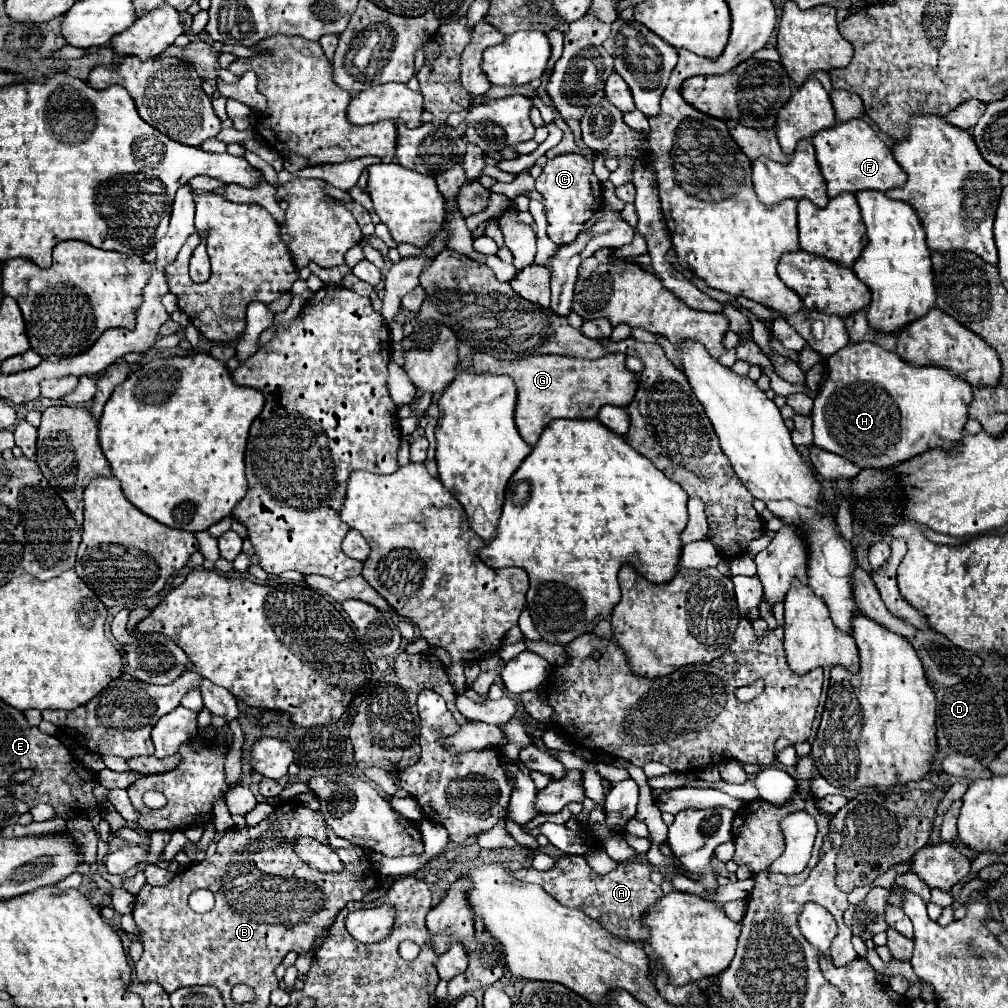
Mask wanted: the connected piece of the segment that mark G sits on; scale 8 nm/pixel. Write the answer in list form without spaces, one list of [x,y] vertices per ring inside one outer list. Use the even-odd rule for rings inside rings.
[[[474,354],[474,372],[492,372],[514,376],[518,388],[516,426],[520,436],[534,446],[550,420],[556,418],[596,418],[598,410],[606,404],[626,408],[638,388],[636,374],[626,368],[626,354],[606,354],[598,360],[568,358],[558,354],[528,356],[524,360],[496,360],[488,354]]]

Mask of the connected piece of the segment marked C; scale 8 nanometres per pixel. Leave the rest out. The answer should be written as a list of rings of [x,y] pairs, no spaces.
[[[558,154],[548,160],[542,174],[536,178],[536,190],[544,196],[546,218],[548,218],[548,236],[556,244],[574,242],[578,232],[584,230],[584,222],[592,218],[602,202],[602,184],[592,172],[592,160],[584,154]]]

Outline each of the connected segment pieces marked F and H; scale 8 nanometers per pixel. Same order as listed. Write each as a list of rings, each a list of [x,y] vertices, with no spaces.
[[[854,118],[848,122],[838,122],[828,130],[820,130],[812,136],[816,148],[816,160],[828,184],[828,196],[834,198],[840,192],[860,192],[860,190],[890,190],[906,182],[906,172],[898,166],[892,150],[878,138],[878,134],[862,120]]]
[[[850,342],[846,348],[838,350],[836,354],[832,354],[828,360],[828,382],[824,384],[824,390],[818,392],[816,400],[814,400],[814,408],[812,408],[812,420],[814,420],[814,446],[834,452],[838,456],[848,458],[850,462],[858,464],[860,468],[886,468],[886,466],[898,466],[900,462],[910,460],[912,456],[918,456],[930,448],[950,448],[952,442],[958,442],[964,434],[964,424],[968,420],[968,404],[972,402],[972,386],[962,380],[958,374],[954,374],[952,370],[940,368],[940,366],[912,366],[908,362],[904,362],[896,352],[884,350],[880,344],[876,342]]]

